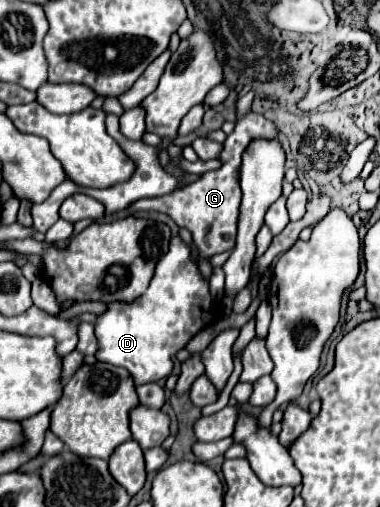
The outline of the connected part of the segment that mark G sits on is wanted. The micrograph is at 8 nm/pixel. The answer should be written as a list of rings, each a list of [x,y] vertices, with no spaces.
[[[247,93],[235,105],[237,125],[235,125],[235,131],[231,135],[227,135],[227,139],[223,141],[223,149],[217,157],[221,161],[219,169],[203,173],[197,181],[189,183],[187,187],[183,187],[179,191],[173,191],[173,193],[163,195],[163,197],[139,199],[128,209],[118,211],[112,215],[105,215],[97,219],[96,222],[110,223],[137,211],[161,211],[161,213],[167,213],[179,227],[187,227],[191,231],[193,243],[199,251],[201,265],[205,269],[209,265],[211,255],[231,251],[233,249],[233,239],[235,239],[235,233],[237,233],[237,211],[239,211],[239,203],[241,203],[241,187],[239,187],[241,155],[251,141],[255,141],[255,139],[277,139],[277,135],[279,135],[277,127],[269,119],[251,111],[251,99],[253,99],[253,95]]]

